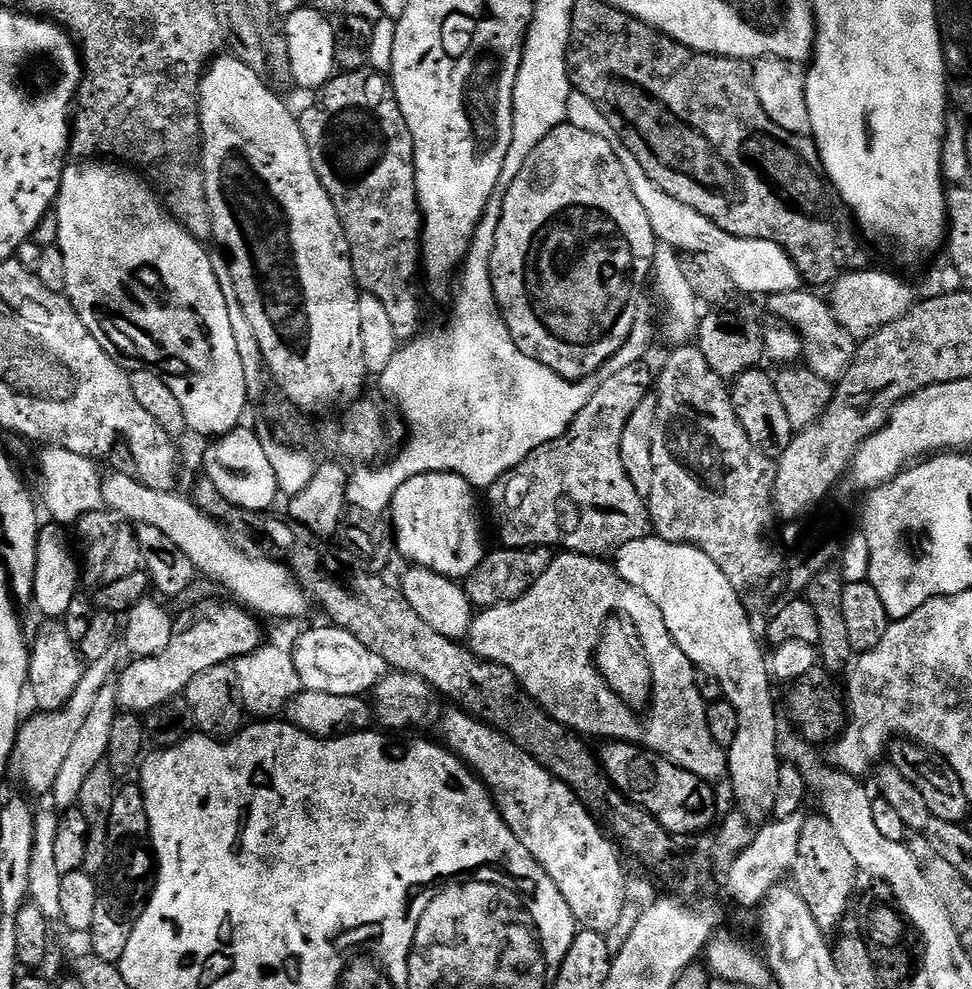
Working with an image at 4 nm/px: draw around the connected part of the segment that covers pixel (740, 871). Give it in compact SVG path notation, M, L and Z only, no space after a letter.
M796 816L785 820L773 819L765 823L761 832L753 835L750 846L742 850L727 865L728 877L724 880L724 888L732 900L737 900L744 908L755 909L764 902L764 898L773 885L781 878L780 875L787 873L796 861L798 854L798 838L800 837L801 821Z

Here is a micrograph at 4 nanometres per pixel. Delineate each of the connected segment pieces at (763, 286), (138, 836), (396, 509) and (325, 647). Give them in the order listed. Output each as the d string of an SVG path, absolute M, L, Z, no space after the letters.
M655 186L647 187L637 187L636 193L638 202L642 202L642 206L648 210L650 226L659 243L669 244L680 254L691 254L705 261L720 260L719 271L729 276L741 293L744 291L752 296L767 298L779 292L794 292L801 287L800 271L784 248L769 240L738 238L734 234L726 234L726 230L710 222L710 218L698 214L698 210L670 198Z
M132 782L115 793L106 826L105 865L95 877L96 901L90 933L90 952L91 955L102 958L102 962L119 965L122 954L126 952L126 942L130 942L130 934L143 914L144 905L154 887L152 838L148 835L146 806L139 783Z
M426 470L421 476L402 482L390 509L394 548L408 559L409 565L463 581L486 555L480 520L476 517L475 495L472 485L461 476L443 470Z
M327 627L312 628L309 632L302 633L296 640L296 648L291 649L301 689L358 697L371 693L376 683L388 675L388 663L374 654L374 650L362 646L362 642L358 642L358 638L354 638L354 634L350 634L345 628Z

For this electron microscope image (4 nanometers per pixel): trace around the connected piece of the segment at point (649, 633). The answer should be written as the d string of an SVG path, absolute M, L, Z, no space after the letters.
M564 552L557 556L560 557L553 559L547 570L516 600L510 604L483 609L473 619L466 637L467 647L482 660L506 666L506 670L510 670L510 674L518 678L525 694L545 708L560 724L585 738L612 738L616 732L617 701L614 693L599 668L580 668L580 664L593 663L598 633L610 617L615 614L623 618L634 629L634 635L640 642L652 675L652 695L647 709L648 721L644 724L643 747L666 757L682 770L690 770L690 774L698 774L698 778L709 782L720 779L723 781L728 770L728 754L725 749L716 745L714 738L710 738L710 728L706 726L708 704L702 694L698 694L696 685L698 669L690 662L690 658L686 658L686 654L682 654L682 650L678 650L678 642L670 638L670 630L666 630L666 618L662 618L662 610L658 610L658 606L654 606L654 602L650 602L650 598L646 598L642 590L623 580L611 563L595 556L578 556L574 552Z

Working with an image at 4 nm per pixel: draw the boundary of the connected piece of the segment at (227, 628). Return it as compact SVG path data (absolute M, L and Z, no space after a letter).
M200 600L197 604L192 604L179 617L172 621L172 633L170 642L153 656L141 656L133 659L133 664L128 664L120 672L120 681L114 684L116 689L117 705L128 714L147 714L155 708L179 697L202 670L210 670L219 664L232 664L238 658L250 654L254 649L261 647L260 624L261 621L248 608L239 603L223 604L220 600Z

